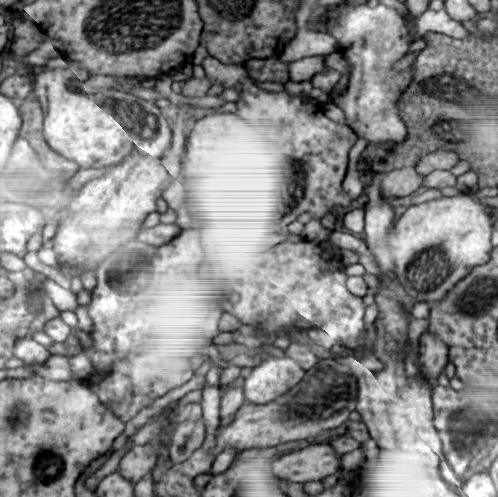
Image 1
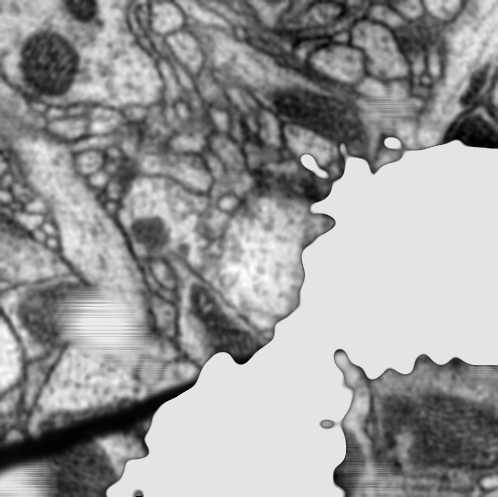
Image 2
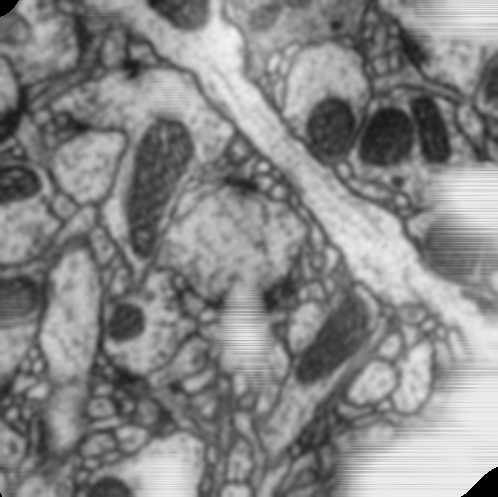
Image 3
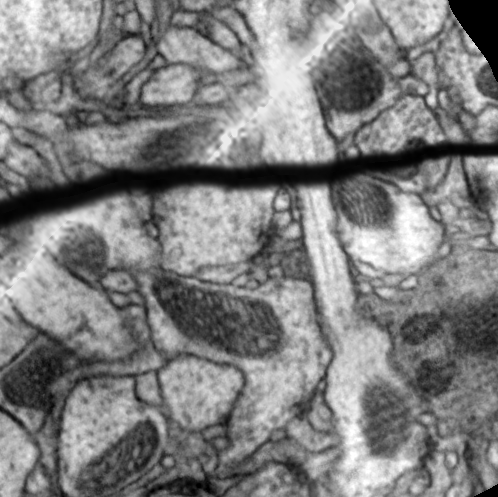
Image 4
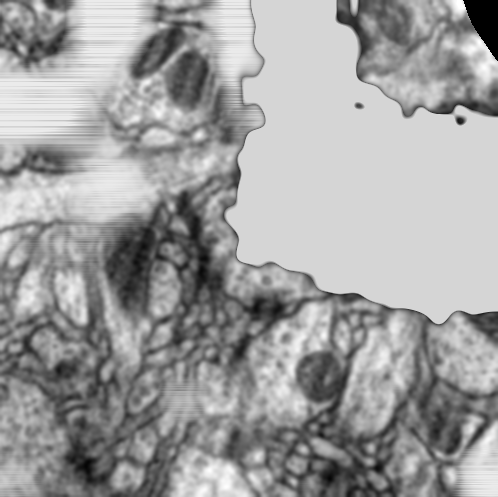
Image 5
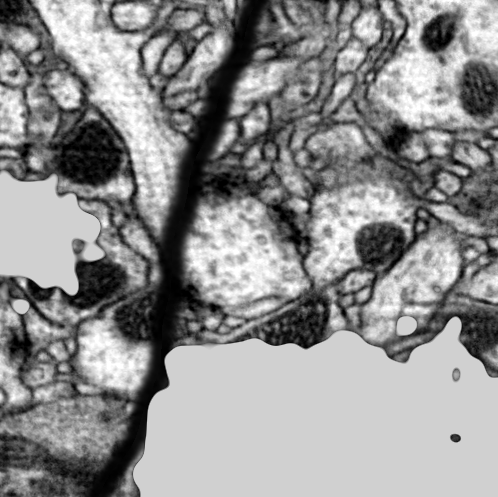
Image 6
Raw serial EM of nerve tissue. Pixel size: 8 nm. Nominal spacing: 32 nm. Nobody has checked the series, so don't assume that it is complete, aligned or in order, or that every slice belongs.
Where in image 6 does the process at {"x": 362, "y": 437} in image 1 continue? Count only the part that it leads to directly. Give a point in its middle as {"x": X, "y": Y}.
{"x": 180, "y": 121}

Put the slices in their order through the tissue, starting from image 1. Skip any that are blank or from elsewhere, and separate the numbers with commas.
1, 5, 6, 4, 3, 2

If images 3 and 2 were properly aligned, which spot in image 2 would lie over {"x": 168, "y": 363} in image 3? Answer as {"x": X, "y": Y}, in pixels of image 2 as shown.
{"x": 169, "y": 175}

